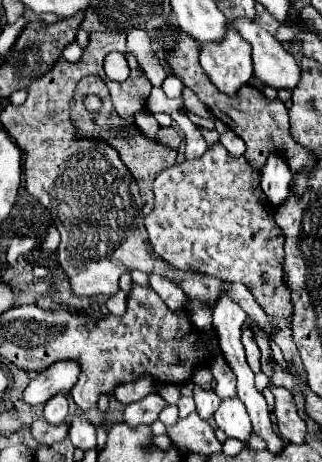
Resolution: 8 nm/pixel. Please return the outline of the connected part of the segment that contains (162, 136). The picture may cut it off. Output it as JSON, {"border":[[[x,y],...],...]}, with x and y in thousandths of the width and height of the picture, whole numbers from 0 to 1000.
{"border":[[[500,277],[500,281],[488,286],[488,307],[512,312],[512,316],[525,316],[525,320],[556,320],[562,294],[556,294],[556,286],[550,286],[543,277]]]}

